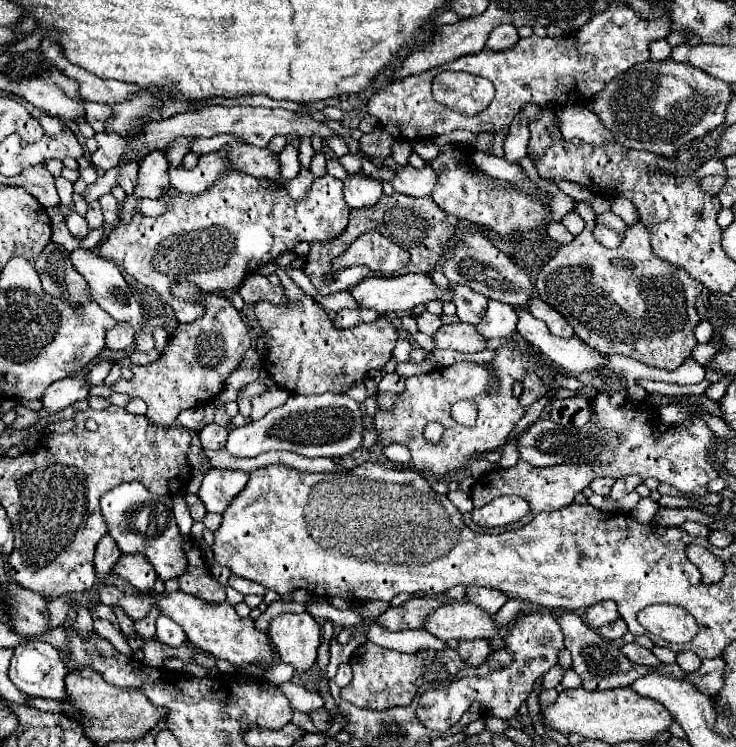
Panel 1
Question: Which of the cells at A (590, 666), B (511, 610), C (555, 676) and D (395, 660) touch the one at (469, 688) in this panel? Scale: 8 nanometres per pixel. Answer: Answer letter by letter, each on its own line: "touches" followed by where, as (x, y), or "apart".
A: touches (561, 631)
B: touches (517, 616)
C: touches (549, 669)
D: touches (442, 684)

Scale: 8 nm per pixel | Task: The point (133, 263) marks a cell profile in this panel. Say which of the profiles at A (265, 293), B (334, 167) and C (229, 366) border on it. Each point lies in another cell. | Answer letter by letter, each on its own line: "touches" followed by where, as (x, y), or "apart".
A: touches (243, 280)
B: touches (335, 177)
C: touches (192, 300)

